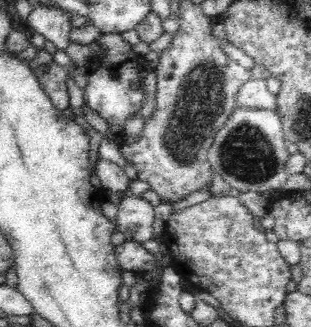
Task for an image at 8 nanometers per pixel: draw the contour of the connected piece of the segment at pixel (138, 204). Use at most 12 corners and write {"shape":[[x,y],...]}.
{"shape":[[133,194],[119,203],[114,221],[126,240],[153,239],[153,207]]}

